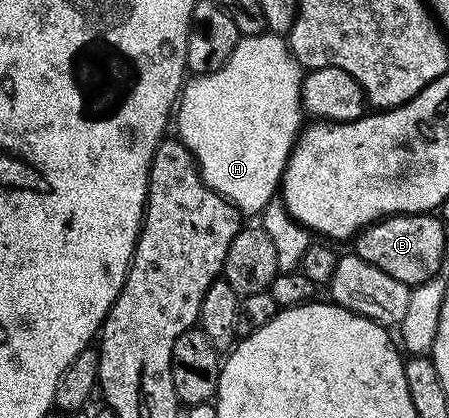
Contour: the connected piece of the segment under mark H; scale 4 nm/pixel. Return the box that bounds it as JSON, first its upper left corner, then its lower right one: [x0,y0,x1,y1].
[173,32,305,215]

